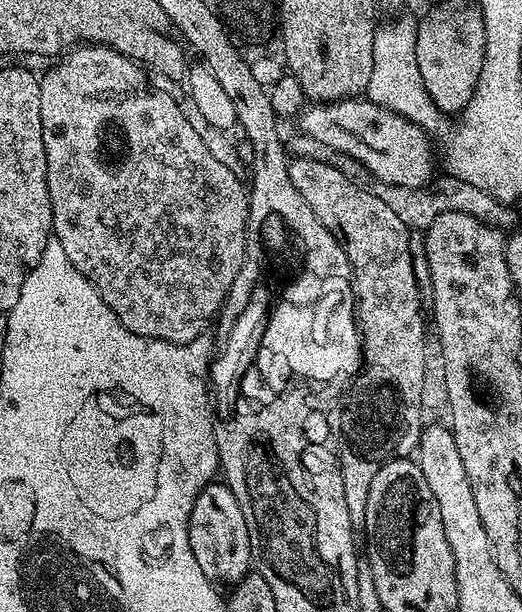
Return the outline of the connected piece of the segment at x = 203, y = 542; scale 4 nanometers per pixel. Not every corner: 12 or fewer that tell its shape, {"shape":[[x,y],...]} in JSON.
{"shape":[[213,480],[190,512],[190,552],[212,583],[253,569],[234,492]]}

